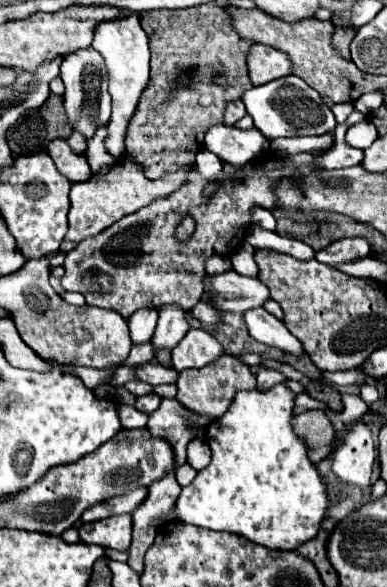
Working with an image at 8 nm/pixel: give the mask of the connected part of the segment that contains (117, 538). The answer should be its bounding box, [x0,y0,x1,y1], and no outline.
[79,514,133,550]

